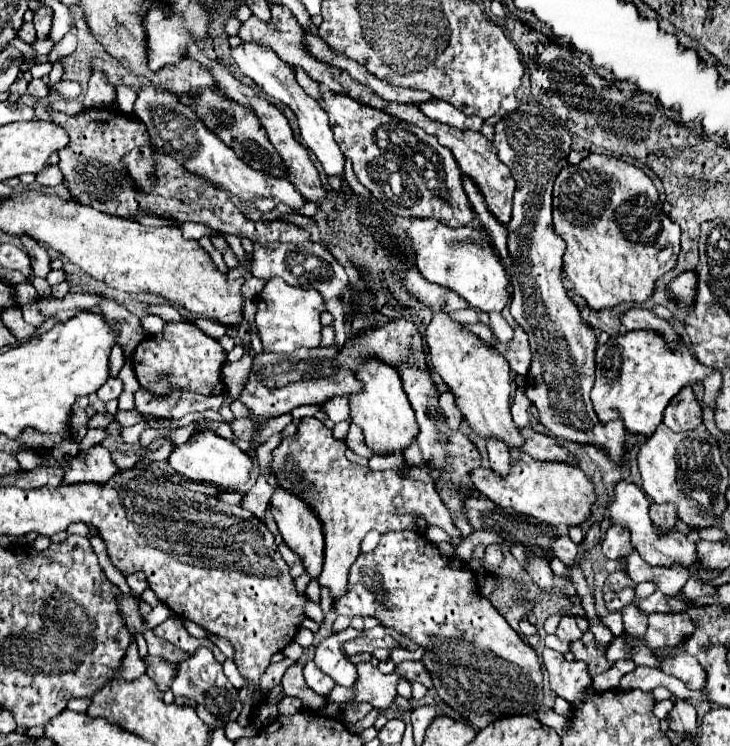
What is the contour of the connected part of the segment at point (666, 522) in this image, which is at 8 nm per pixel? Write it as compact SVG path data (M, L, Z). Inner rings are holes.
M652 503L650 507L650 519L654 521L656 527L660 527L662 531L666 529L672 529L676 525L676 519L678 519L678 513L674 513L674 505L670 503Z

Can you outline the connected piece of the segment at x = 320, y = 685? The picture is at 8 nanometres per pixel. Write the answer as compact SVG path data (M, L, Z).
M308 661L304 667L304 679L308 683L308 687L312 687L318 695L328 695L332 691L332 687L336 685L330 677L326 677L326 673L322 673L314 661Z

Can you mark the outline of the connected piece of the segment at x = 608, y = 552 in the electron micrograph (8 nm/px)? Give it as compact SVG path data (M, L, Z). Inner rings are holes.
M612 525L606 531L606 537L602 541L602 553L608 559L618 559L622 555L630 555L632 553L632 543L630 543L630 533L626 527L622 525Z

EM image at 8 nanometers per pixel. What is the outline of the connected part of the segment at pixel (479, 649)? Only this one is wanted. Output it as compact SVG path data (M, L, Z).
M386 533L386 541L382 541L372 553L360 553L350 567L348 589L338 597L338 601L332 601L332 611L344 617L376 617L382 625L394 627L414 643L426 647L422 661L434 679L440 699L456 709L476 729L508 715L530 715L530 707L540 709L544 705L542 663L536 651L522 641L490 601L478 593L476 577L468 563L440 555L438 549L420 533Z

